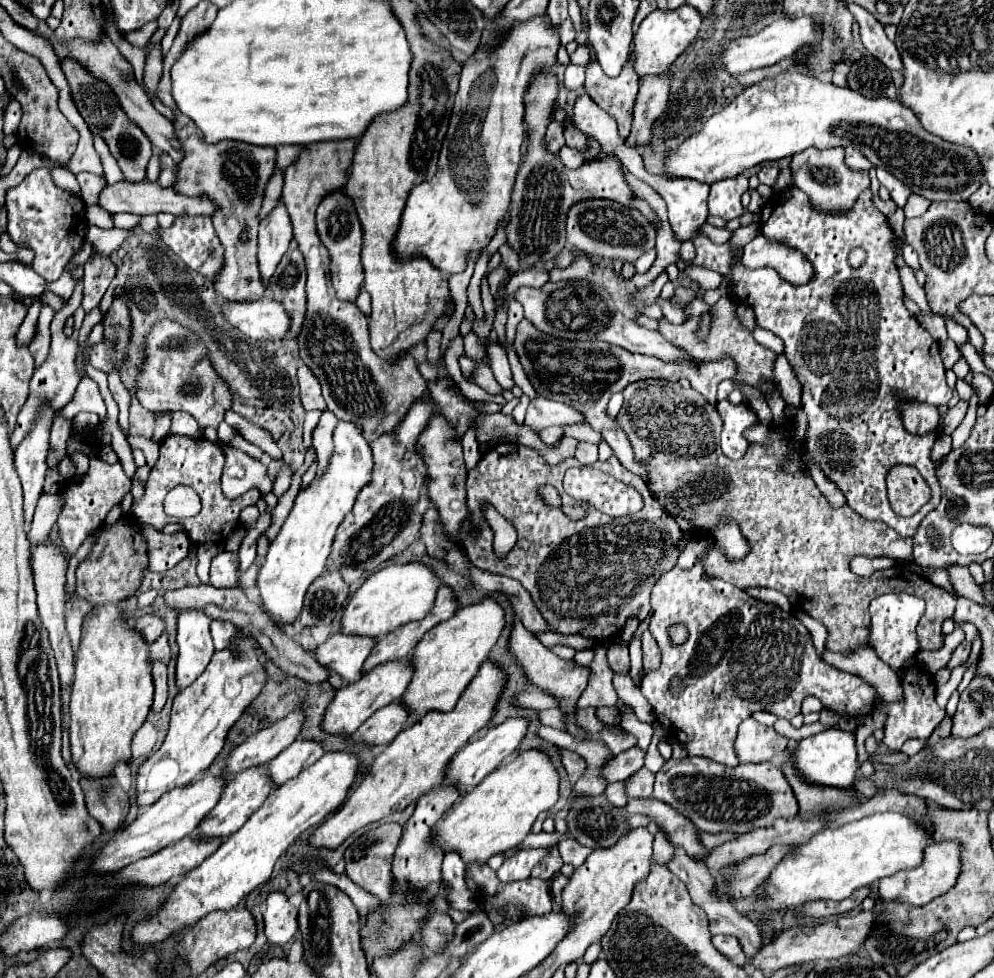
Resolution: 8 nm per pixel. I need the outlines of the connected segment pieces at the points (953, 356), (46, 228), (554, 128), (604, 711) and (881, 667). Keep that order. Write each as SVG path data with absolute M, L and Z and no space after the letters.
M946 340L942 346L940 346L940 350L942 350L942 360L944 360L944 368L946 370L950 370L962 356L960 356L960 352L958 352L958 348L950 348L950 340Z
M46 168L28 174L22 184L14 186L6 194L8 208L8 236L20 248L30 248L34 252L32 268L54 282L62 276L70 260L80 252L86 236L86 206L80 196L58 188Z
M552 122L546 130L546 146L550 152L558 152L564 146L564 124L562 122Z
M602 707L598 708L596 711L597 717L600 721L605 724L619 724L619 719L617 717L617 711L613 708Z
M856 648L856 650L848 650L848 652L824 650L822 660L844 672L862 676L868 684L876 688L886 702L902 700L902 685L896 673L874 654L874 650L870 650L870 648Z

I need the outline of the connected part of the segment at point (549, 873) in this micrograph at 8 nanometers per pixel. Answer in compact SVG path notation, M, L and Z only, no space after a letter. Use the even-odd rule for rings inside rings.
M552 844L552 846L550 846L550 854L544 856L544 858L532 868L532 876L542 878L542 880L550 880L554 874L560 872L562 864L564 864L564 862L562 862L562 858L560 858L560 854L558 854L558 844Z

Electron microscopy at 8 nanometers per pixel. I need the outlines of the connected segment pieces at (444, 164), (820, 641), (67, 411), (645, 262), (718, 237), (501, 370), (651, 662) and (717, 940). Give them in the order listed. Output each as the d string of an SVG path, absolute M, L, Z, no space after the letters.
M546 16L532 18L530 22L514 24L504 42L500 42L494 50L478 50L478 58L472 56L468 64L462 68L460 90L454 102L454 114L450 118L450 126L438 158L438 172L432 180L418 184L410 192L400 228L392 240L392 250L394 254L398 254L400 260L422 256L438 270L458 274L464 272L464 268L468 266L470 252L480 252L484 250L484 246L490 244L500 220L508 212L510 190L514 186L514 178L522 160L522 94L526 92L526 86L530 84L528 80L534 76L534 72L546 72L548 68L552 68L552 64L556 64L558 42L558 26L552 26Z
M798 610L796 612L796 618L808 628L808 632L812 634L812 640L814 640L814 646L818 652L822 652L826 648L826 638L828 638L828 630L818 622L814 620L812 616L808 616L804 610Z
M86 376L86 378L80 380L80 384L78 384L78 388L76 388L76 396L74 396L74 400L72 400L70 404L66 404L66 406L62 408L62 416L72 418L72 416L76 416L76 414L82 412L82 410L94 412L94 414L98 414L102 420L104 420L104 416L106 416L106 404L104 404L104 400L102 400L102 394L100 394L100 390L98 390L98 384L96 384L90 376Z
M652 248L652 250L648 250L648 252L644 252L638 260L636 260L636 270L642 274L642 272L648 272L650 270L650 266L654 264L654 260L656 260L656 250Z
M706 224L702 226L702 234L706 234L712 242L718 242L718 244L724 244L732 238L732 230L728 228L714 228L712 224Z
M490 344L488 346L488 354L492 358L492 372L498 380L498 384L502 388L512 388L514 386L514 380L512 380L512 372L510 372L510 364L508 364L508 358L506 358L506 352L500 344Z
M646 630L641 636L642 650L644 650L644 670L656 670L660 666L660 648L656 640L652 637L649 630Z
M714 936L712 944L720 954L724 954L730 960L736 960L742 956L742 946L740 946L738 938L734 938L734 936Z

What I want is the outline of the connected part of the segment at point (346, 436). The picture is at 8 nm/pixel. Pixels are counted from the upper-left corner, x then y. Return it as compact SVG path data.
M338 422L334 430L334 454L330 458L328 470L322 478L316 478L310 488L300 490L290 516L270 544L266 564L258 572L256 586L260 590L262 608L266 614L270 614L276 626L288 626L298 620L304 594L310 582L314 582L314 578L326 570L326 560L334 542L336 528L352 510L358 490L370 482L372 466L374 462L370 456L370 446L362 438L358 426L350 422Z

